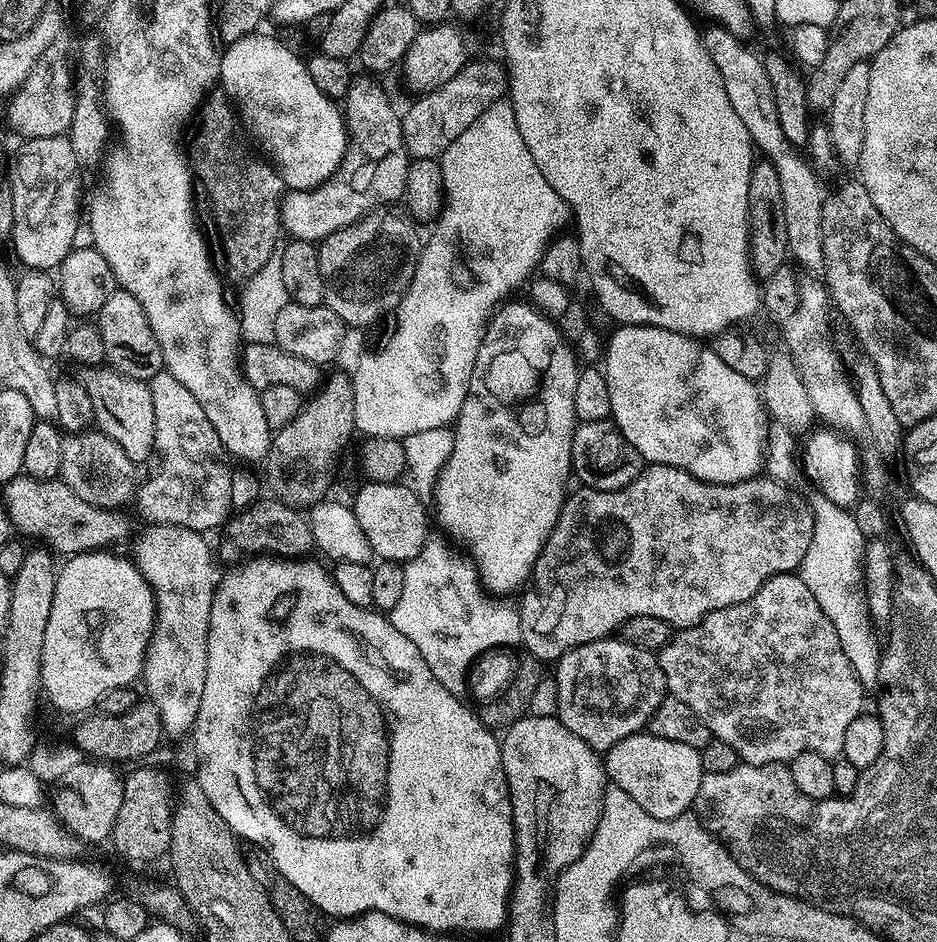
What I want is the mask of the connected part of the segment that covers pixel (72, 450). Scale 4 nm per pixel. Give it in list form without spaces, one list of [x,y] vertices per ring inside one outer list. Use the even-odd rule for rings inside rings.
[[[85,430],[69,435],[63,441],[62,460],[59,479],[82,502],[92,504],[96,508],[117,510],[134,496],[132,479],[136,472],[132,469],[132,460],[127,456],[125,445],[116,443],[110,436],[99,430]]]

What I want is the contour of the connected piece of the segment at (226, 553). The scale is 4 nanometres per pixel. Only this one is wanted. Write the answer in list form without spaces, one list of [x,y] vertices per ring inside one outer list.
[[[259,498],[247,508],[243,508],[236,513],[233,513],[228,520],[225,521],[220,534],[220,552],[218,548],[218,556],[226,561],[226,564],[234,564],[239,561],[241,556],[256,556],[259,554],[274,555],[283,559],[297,559],[307,555],[313,549],[312,528],[309,526],[307,519],[288,504],[282,503],[275,498]]]

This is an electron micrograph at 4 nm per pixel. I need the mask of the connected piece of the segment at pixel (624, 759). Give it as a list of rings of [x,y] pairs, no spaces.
[[[647,730],[622,738],[622,742],[608,749],[603,762],[607,779],[615,787],[626,790],[646,814],[659,820],[673,820],[689,811],[696,803],[698,786],[702,786],[705,774],[699,748],[658,738]]]

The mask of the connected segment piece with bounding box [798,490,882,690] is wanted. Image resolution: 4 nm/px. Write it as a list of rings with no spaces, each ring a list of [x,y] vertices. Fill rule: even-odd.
[[[813,491],[810,507],[814,522],[814,532],[810,538],[810,548],[801,562],[798,575],[806,582],[810,594],[822,606],[822,614],[834,622],[838,630],[838,642],[842,642],[842,651],[850,658],[850,666],[864,689],[877,687],[878,666],[880,665],[881,641],[876,641],[876,632],[872,629],[874,617],[868,608],[868,591],[864,588],[864,550],[866,541],[858,522],[844,504],[835,504],[826,498],[823,492]]]

